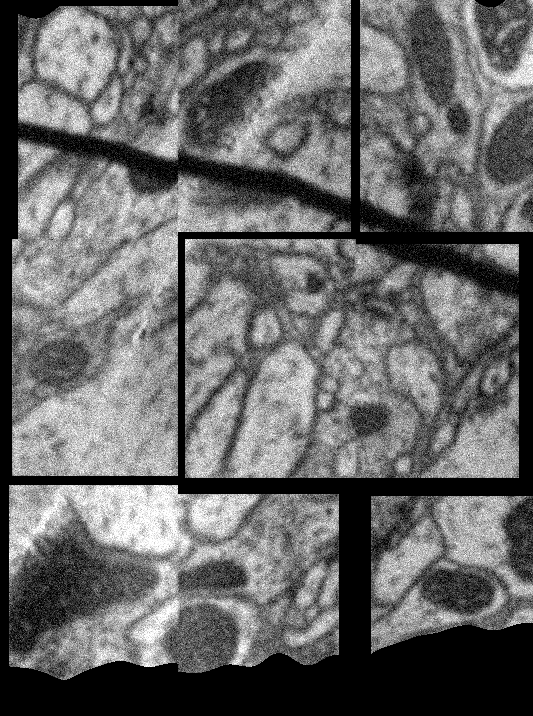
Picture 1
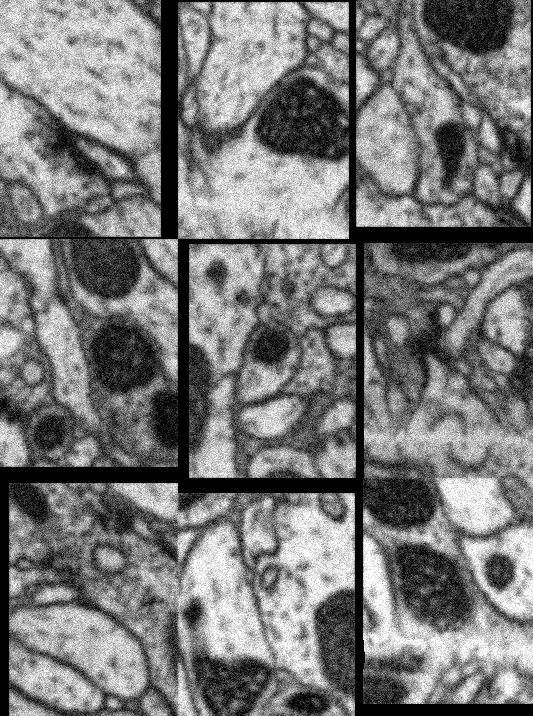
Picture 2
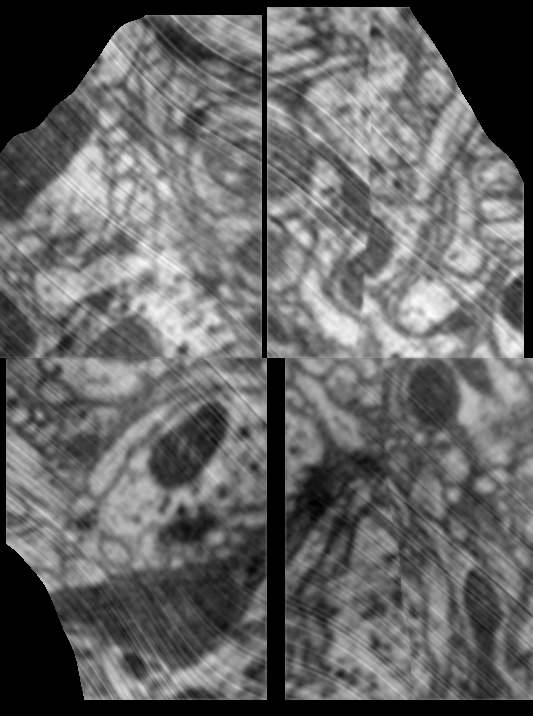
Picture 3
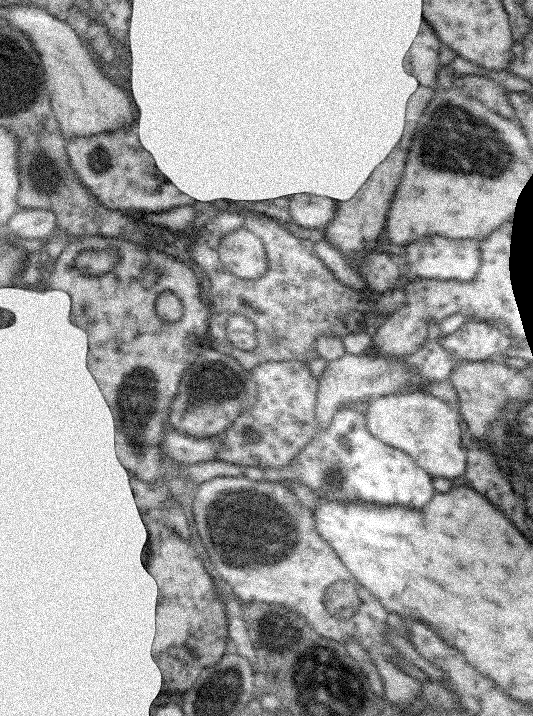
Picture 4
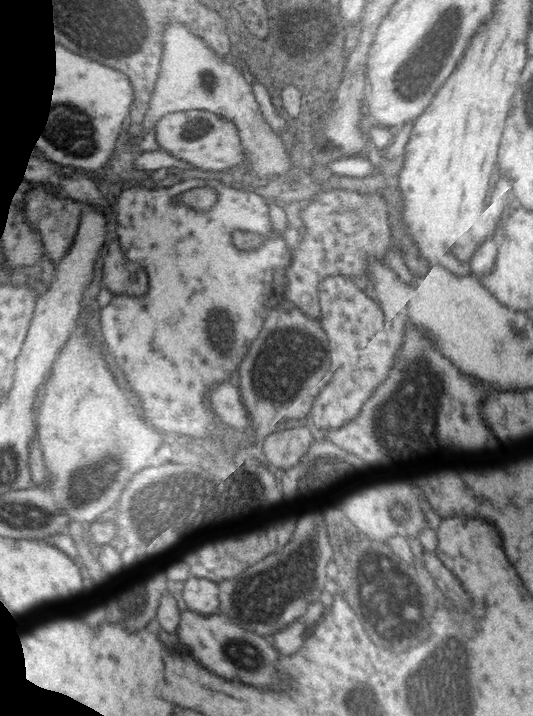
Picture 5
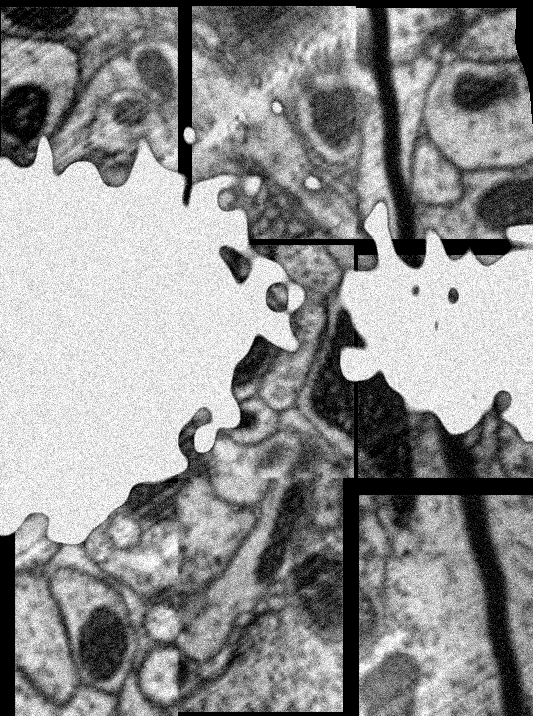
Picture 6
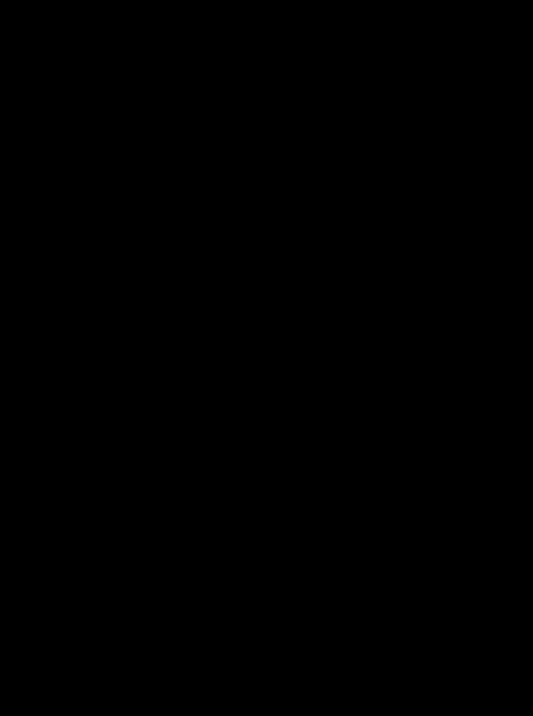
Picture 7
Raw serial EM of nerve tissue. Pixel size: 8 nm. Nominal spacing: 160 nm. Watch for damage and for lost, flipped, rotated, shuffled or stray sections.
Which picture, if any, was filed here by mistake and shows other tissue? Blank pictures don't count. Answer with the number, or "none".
3

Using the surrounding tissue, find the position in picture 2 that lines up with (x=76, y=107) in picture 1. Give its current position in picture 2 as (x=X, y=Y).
(x=365, y=95)

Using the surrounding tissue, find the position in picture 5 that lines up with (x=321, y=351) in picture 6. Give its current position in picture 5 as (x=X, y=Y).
(x=375, y=379)

